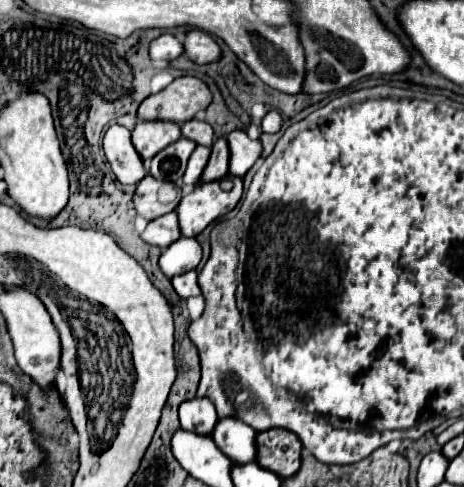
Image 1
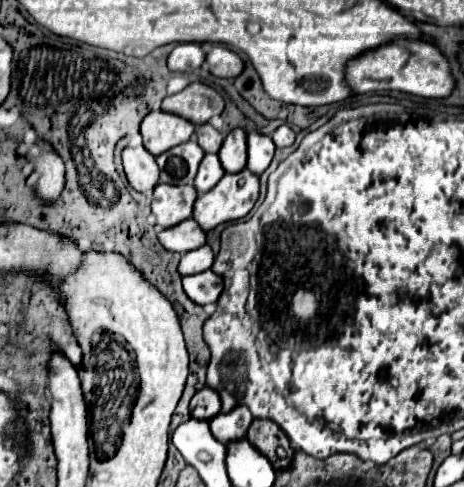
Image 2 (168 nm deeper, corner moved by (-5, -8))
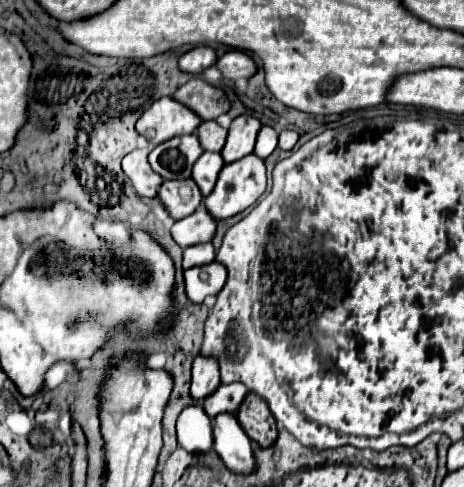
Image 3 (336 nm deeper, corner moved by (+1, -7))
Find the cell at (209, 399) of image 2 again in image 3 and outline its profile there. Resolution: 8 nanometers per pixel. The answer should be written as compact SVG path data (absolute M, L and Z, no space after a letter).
M200 355L194 359L192 365L192 387L190 395L196 401L206 399L220 387L220 371L216 359L202 359Z

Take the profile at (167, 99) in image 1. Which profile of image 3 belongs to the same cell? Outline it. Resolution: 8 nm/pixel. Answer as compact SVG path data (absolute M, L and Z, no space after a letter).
M190 79L186 85L176 89L172 99L184 103L200 119L216 119L230 109L226 93L202 79Z

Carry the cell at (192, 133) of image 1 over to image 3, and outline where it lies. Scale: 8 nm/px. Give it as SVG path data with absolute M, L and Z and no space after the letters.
M202 121L196 129L198 141L204 151L220 151L226 143L226 129L220 127L216 121Z

